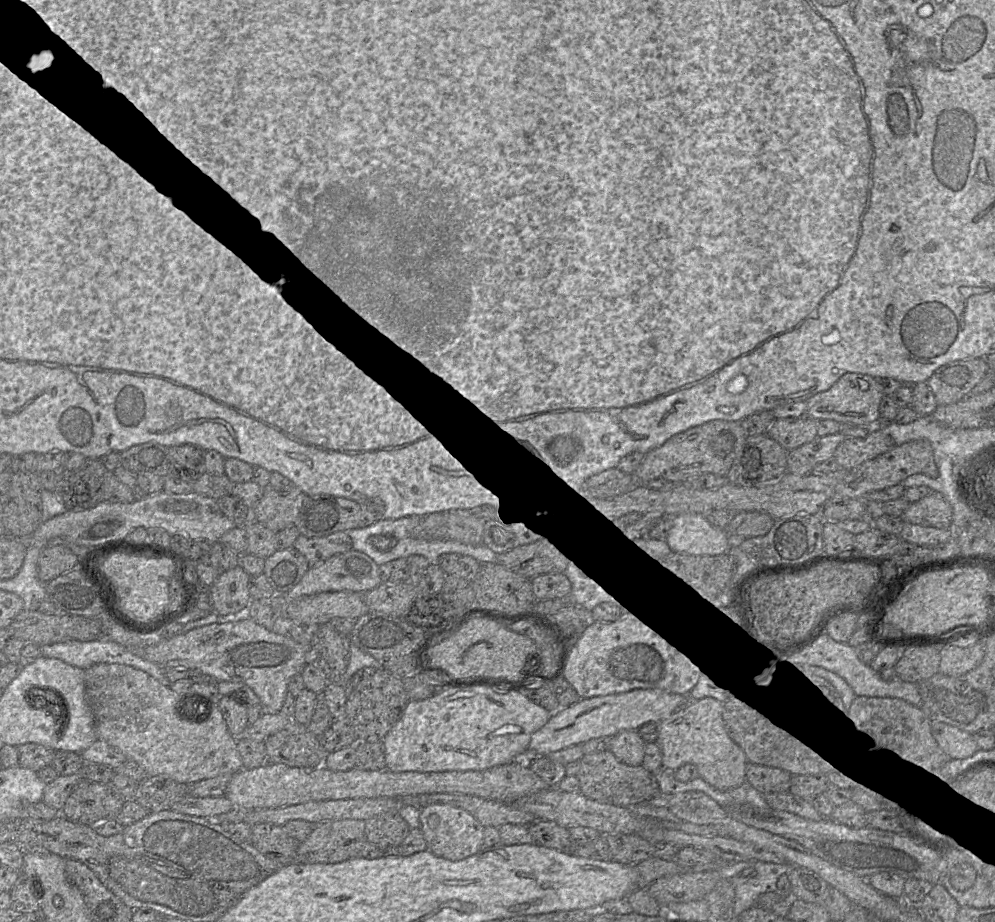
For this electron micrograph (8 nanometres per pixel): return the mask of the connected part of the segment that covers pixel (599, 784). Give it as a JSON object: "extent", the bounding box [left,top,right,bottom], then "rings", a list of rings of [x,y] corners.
{"extent":[576,751,659,808],"rings":[[[610,751],[585,754],[580,760],[576,777],[579,780],[580,793],[601,803],[631,808],[659,795],[658,783],[653,773],[643,765],[628,766],[618,761]]]}

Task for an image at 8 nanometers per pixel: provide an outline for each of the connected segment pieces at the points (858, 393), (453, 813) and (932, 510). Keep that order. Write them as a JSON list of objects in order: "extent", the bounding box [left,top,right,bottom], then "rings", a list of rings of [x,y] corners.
[{"extent":[807,372,884,425],"rings":[[[848,372],[829,389],[807,400],[807,416],[816,420],[835,420],[840,423],[876,425],[880,423],[880,404],[884,397],[879,379],[862,373]]]},{"extent":[419,803,484,860],"rings":[[[434,803],[421,808],[419,829],[426,841],[427,850],[447,860],[465,859],[484,847],[484,826],[467,811],[449,804]]]},{"extent":[902,492,953,528],"rings":[[[932,492],[910,502],[902,514],[903,522],[935,528],[953,528],[952,506],[940,492]]]}]

